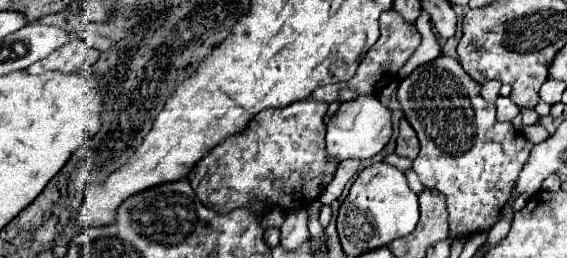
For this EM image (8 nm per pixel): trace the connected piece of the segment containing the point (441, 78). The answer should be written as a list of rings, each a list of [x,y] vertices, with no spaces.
[[[439,56],[433,62],[413,70],[397,88],[397,98],[405,112],[405,118],[417,132],[421,142],[421,152],[413,160],[413,170],[419,174],[427,188],[435,188],[447,196],[451,240],[467,238],[475,232],[487,232],[501,216],[503,204],[509,200],[521,168],[525,166],[533,142],[529,142],[521,132],[513,130],[511,122],[497,122],[493,104],[479,96],[481,84],[469,78],[455,58]]]

